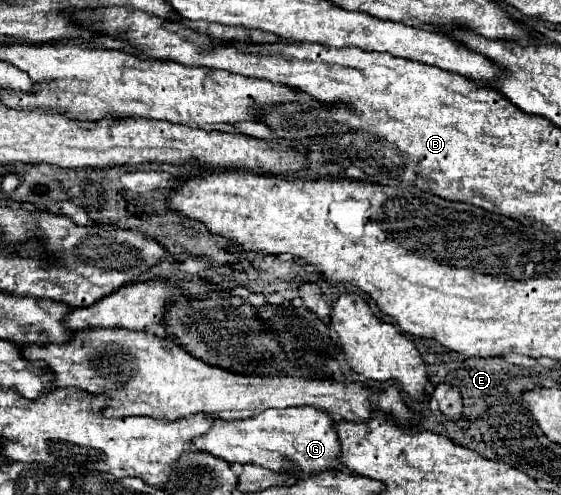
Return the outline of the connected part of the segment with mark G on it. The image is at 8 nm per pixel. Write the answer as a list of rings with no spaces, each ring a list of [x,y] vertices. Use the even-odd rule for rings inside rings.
[[[290,406],[276,410],[270,408],[246,420],[216,420],[206,436],[194,440],[194,446],[196,450],[204,450],[230,464],[250,462],[276,472],[288,472],[284,464],[292,462],[292,472],[300,478],[336,470],[342,464],[336,422],[328,412],[312,406]]]

